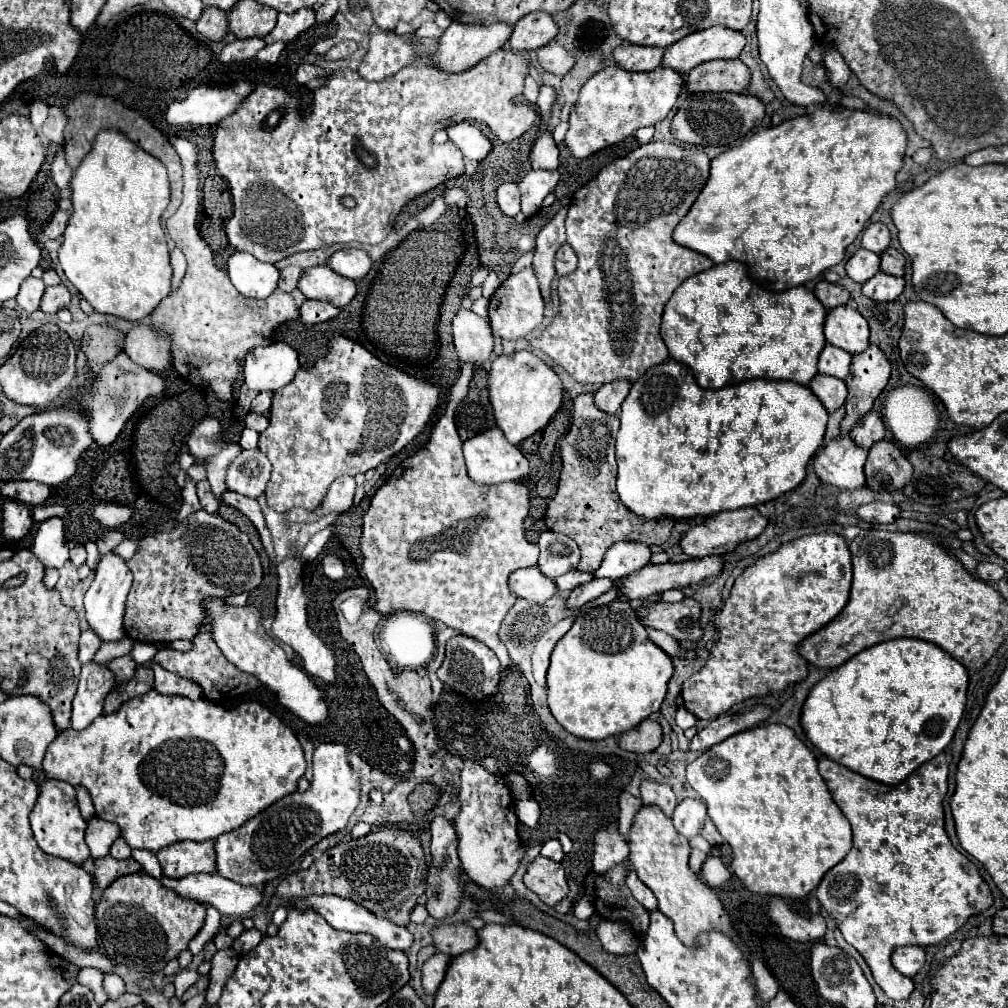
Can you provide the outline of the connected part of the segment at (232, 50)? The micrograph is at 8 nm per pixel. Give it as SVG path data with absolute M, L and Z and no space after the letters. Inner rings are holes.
M247 38L247 40L235 40L227 44L221 54L217 56L221 64L231 64L231 62L245 62L257 56L257 52L265 46L261 38Z

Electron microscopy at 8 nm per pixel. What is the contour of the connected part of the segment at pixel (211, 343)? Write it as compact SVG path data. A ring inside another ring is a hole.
M173 138L171 144L175 146L183 166L183 204L165 222L165 226L173 242L187 258L187 274L179 290L155 308L155 312L149 316L149 322L165 328L171 334L173 366L181 376L189 378L195 386L211 388L217 398L229 400L231 384L239 378L243 368L243 356L255 346L271 344L273 330L281 322L297 318L299 312L291 294L281 290L275 290L267 300L247 300L233 288L229 276L215 266L213 252L197 230L197 214L201 204L197 148L185 138ZM193 372L199 376L187 376Z

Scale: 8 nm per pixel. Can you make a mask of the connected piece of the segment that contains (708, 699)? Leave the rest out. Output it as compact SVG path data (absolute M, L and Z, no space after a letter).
M809 534L779 546L775 552L761 556L753 566L745 568L731 588L731 596L717 616L719 642L711 650L709 662L683 682L681 696L685 708L701 720L713 720L727 712L733 704L753 696L779 692L807 676L807 660L797 654L797 644L809 634L829 624L847 604L851 588L851 556L839 534Z

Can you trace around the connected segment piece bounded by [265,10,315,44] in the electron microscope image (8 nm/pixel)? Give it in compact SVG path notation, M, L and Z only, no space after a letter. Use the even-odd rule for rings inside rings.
M299 10L293 14L279 14L277 18L277 26L273 28L271 34L265 36L265 42L291 42L293 38L297 38L301 32L309 30L313 26L315 14L313 10Z

